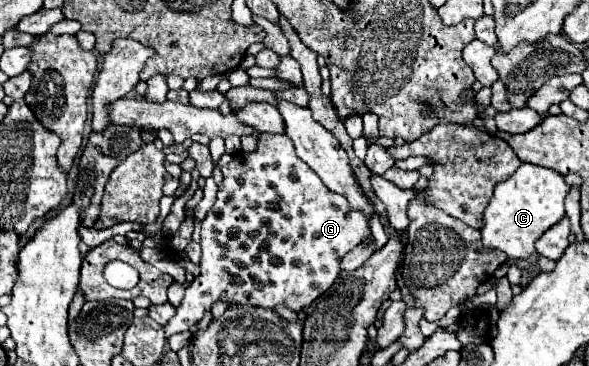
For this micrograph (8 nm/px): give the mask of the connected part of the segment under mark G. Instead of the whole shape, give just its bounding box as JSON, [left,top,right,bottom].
[163,134,367,338]

